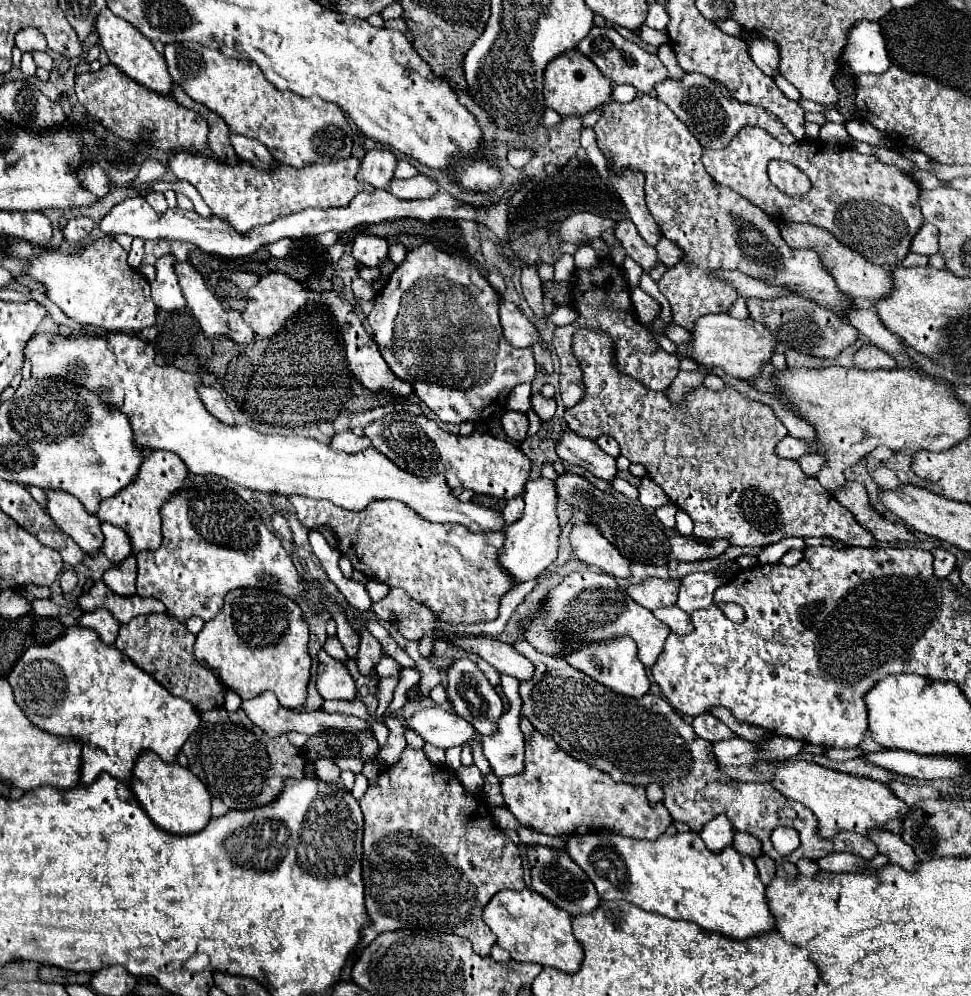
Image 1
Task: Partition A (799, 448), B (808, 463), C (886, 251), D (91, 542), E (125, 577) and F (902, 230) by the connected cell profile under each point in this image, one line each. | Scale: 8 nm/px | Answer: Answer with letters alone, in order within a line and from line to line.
A
B
C F
D
E

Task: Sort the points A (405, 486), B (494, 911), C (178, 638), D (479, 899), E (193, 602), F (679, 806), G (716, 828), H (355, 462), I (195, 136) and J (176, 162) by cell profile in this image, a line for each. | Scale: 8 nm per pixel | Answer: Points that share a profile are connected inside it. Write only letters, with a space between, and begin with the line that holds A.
A H
B
C
D
E
F
G
I
J

